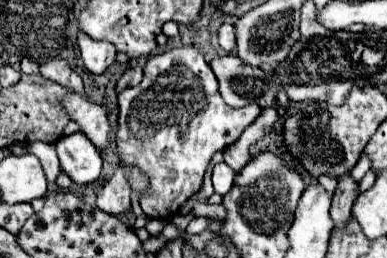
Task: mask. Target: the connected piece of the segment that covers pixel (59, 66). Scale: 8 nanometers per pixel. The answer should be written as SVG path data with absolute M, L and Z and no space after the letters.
M51 59L41 63L41 75L45 79L51 79L63 87L75 89L75 91L83 91L83 79L79 77L79 73L75 73L65 59Z

